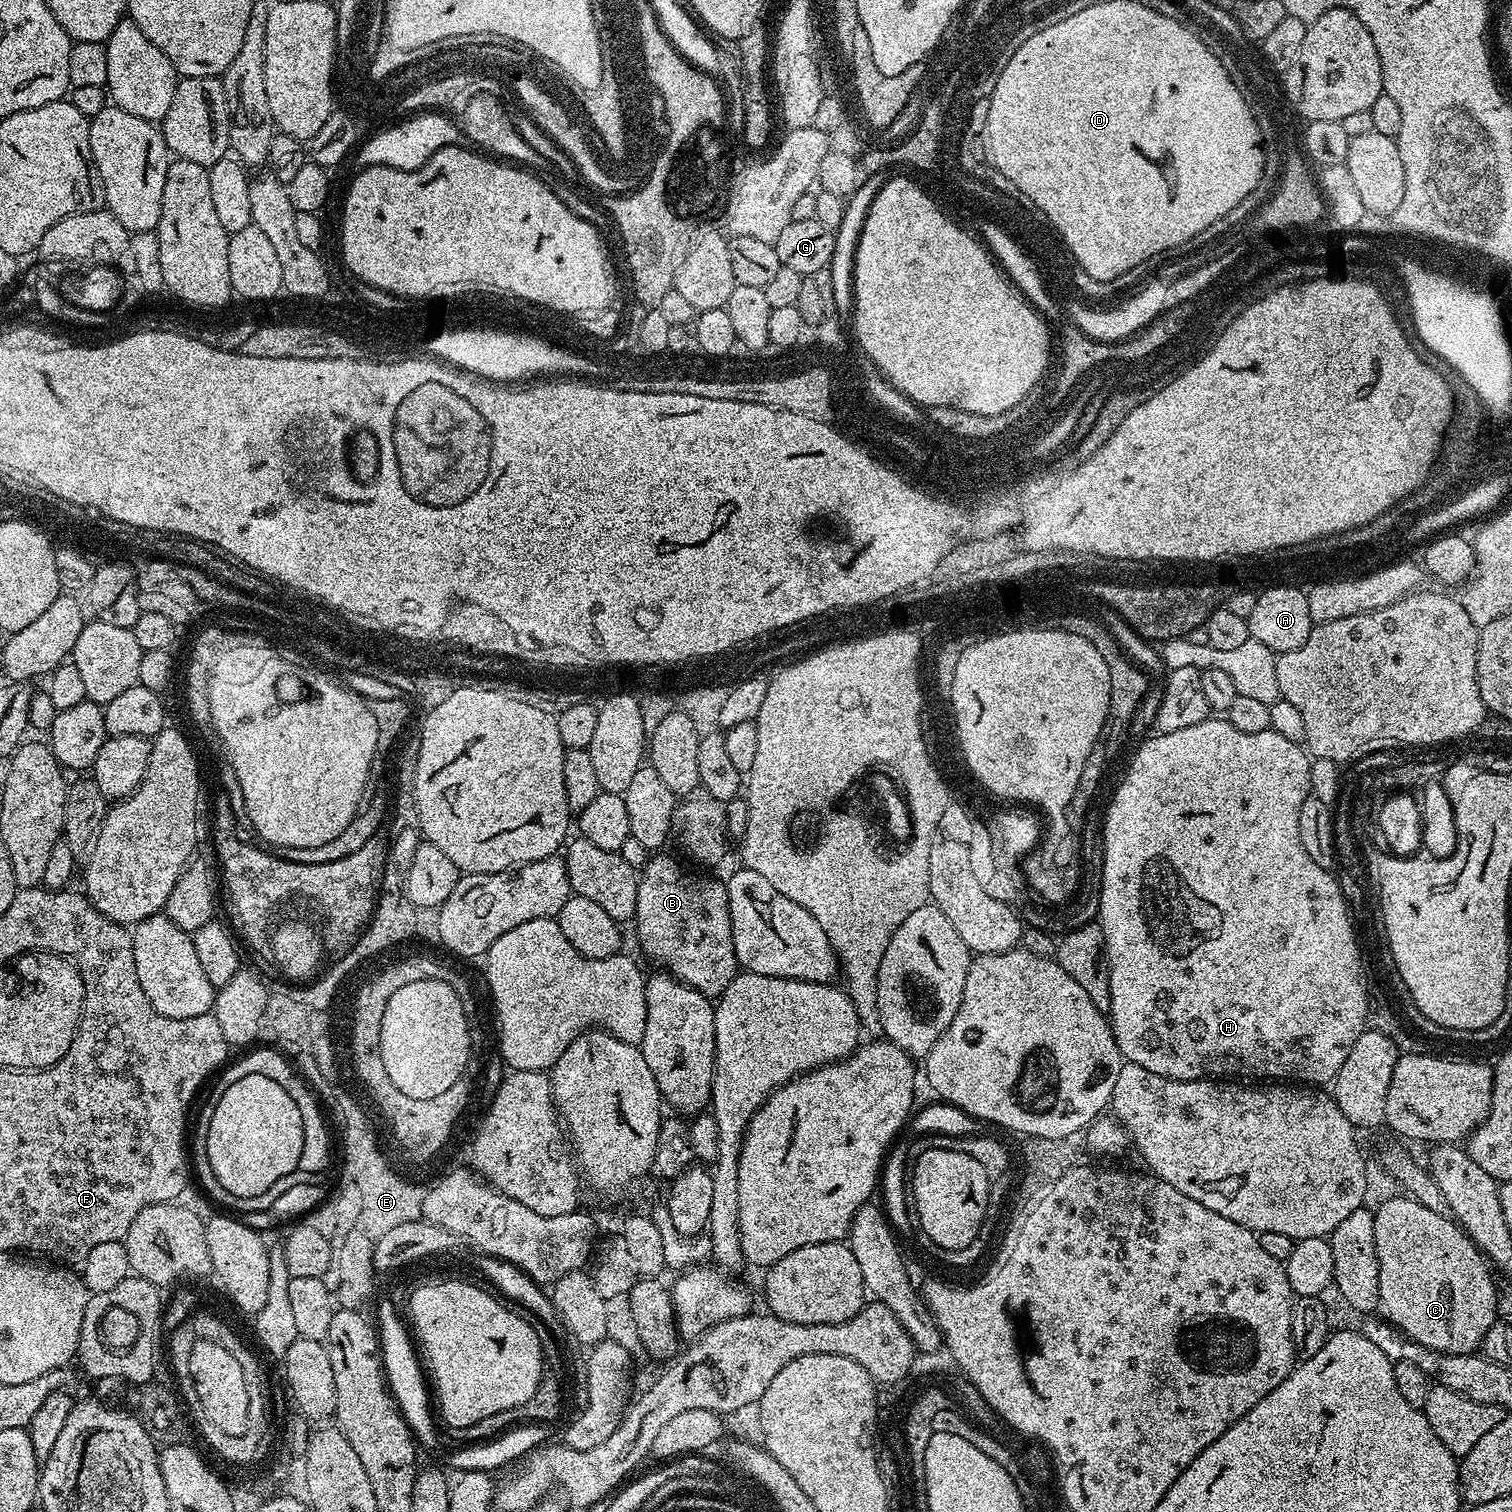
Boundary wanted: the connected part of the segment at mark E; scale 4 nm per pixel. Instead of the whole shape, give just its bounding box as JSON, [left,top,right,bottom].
[301,1027,427,1249]

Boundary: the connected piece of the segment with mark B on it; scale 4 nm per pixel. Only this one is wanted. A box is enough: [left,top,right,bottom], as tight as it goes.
[636,854,738,998]

